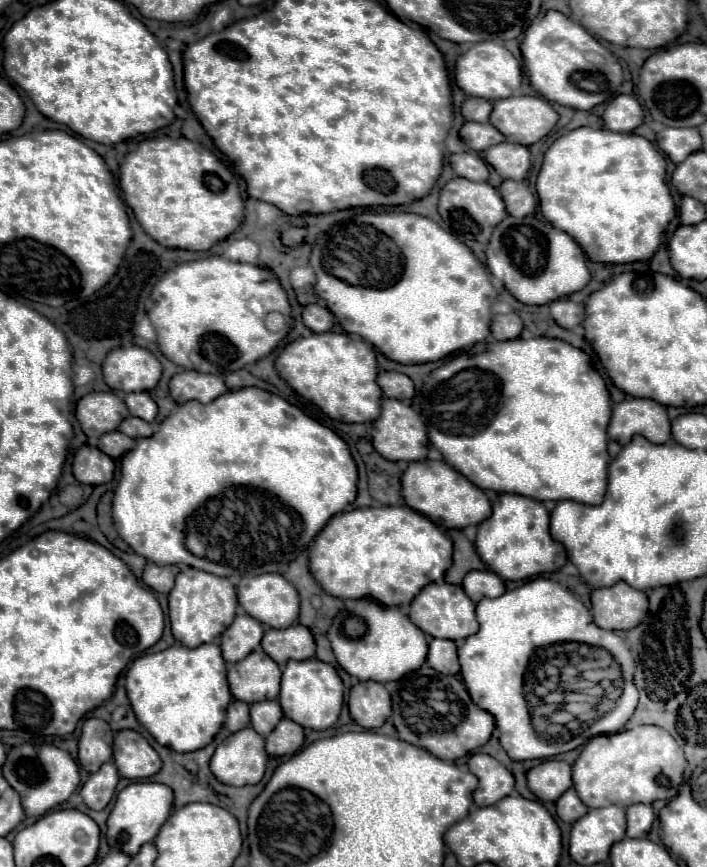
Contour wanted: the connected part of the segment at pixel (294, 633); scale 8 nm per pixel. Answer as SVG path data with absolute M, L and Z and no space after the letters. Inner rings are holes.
M301 624L285 630L267 630L261 646L279 666L285 666L287 660L307 660L315 656L315 640L309 628Z

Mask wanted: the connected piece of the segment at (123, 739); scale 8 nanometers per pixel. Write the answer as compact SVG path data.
M121 730L115 734L113 762L123 778L149 778L159 772L161 758L149 742L135 730Z

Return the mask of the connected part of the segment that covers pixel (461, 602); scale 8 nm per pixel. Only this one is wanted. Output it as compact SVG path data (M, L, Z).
M429 584L425 586L411 602L409 618L417 624L423 632L431 634L433 638L449 638L449 640L463 640L477 632L479 624L475 618L475 604L465 596L461 586L455 584Z

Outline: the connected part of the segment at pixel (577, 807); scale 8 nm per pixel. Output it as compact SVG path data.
M569 788L559 800L556 801L556 814L563 822L573 824L575 820L579 820L581 816L585 816L589 808L579 800L579 796L575 794L573 788Z

